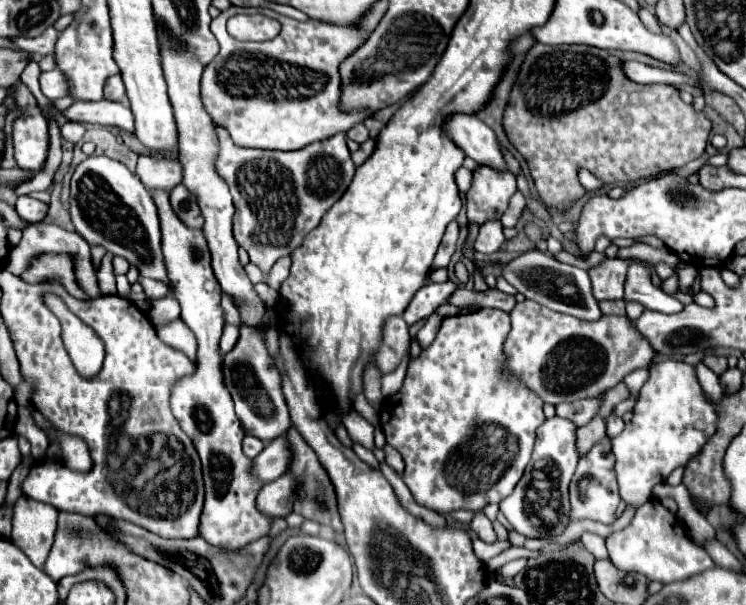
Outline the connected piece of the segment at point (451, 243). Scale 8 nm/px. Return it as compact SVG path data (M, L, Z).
M453 220L453 222L447 226L447 232L445 232L445 236L443 236L443 240L441 240L441 246L439 246L437 254L435 254L435 260L433 260L433 264L431 264L429 274L431 274L433 270L437 270L437 268L447 268L447 264L449 264L453 252L455 252L457 236L459 236L459 226L457 226L457 222Z

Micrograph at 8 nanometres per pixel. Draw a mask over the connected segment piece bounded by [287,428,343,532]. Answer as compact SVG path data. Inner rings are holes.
M291 428L287 432L287 438L291 442L291 448L293 448L293 464L291 468L295 468L295 476L301 484L301 492L299 492L299 498L295 500L295 512L309 518L309 520L315 520L323 526L329 526L333 528L335 532L343 532L343 524L341 524L341 518L339 518L339 512L337 512L337 498L335 498L335 490L331 486L331 480L327 478L327 472L323 470L323 466L319 466L319 460L315 458L315 452L311 450L311 446L307 446L303 442L303 436L299 436L299 432L295 428Z

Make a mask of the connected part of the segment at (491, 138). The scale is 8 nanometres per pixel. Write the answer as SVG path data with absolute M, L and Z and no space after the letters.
M457 114L447 118L445 134L461 146L461 150L481 166L489 166L497 172L507 172L507 162L501 154L501 146L489 126L477 116Z

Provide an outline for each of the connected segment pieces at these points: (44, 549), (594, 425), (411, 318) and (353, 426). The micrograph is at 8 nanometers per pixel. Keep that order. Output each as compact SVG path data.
M22 495L13 506L11 542L17 544L29 560L43 570L57 530L57 510L49 504Z
M595 416L591 422L585 426L577 428L577 450L579 454L585 454L595 442L605 438L605 420L601 416Z
M451 280L449 282L443 282L443 284L427 284L427 286L423 286L415 294L415 298L407 306L407 310L403 312L403 320L411 326L411 324L415 324L419 320L429 318L437 310L437 306L443 304L451 296L451 292L455 288L457 286Z
M351 410L349 414L343 414L343 424L345 424L353 442L359 442L369 450L375 448L375 444L373 444L373 426L359 412Z

